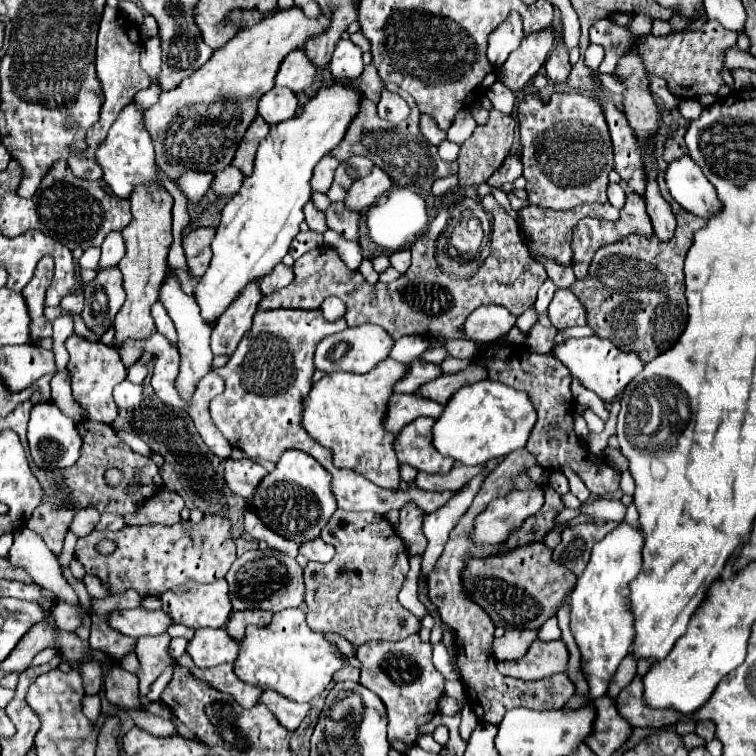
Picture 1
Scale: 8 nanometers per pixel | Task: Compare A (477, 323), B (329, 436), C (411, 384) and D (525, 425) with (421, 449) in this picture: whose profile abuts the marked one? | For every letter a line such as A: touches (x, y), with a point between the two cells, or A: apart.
A: apart
B: touches (394, 451)
C: apart
D: touches (435, 447)

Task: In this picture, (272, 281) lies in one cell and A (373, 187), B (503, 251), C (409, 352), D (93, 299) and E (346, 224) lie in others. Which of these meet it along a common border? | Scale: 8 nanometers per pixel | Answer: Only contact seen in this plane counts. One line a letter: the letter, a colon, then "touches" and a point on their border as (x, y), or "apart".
A: apart
B: touches (285, 286)
C: apart
D: apart
E: apart

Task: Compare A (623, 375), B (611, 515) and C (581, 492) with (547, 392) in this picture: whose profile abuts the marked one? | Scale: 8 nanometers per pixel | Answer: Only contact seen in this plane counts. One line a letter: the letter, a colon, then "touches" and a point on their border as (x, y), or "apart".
A: touches (563, 365)
B: touches (601, 496)
C: touches (583, 481)

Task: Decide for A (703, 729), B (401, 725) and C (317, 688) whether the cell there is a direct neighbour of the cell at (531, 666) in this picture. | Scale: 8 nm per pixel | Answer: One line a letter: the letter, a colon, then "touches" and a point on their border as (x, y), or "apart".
A: apart
B: apart
C: apart

